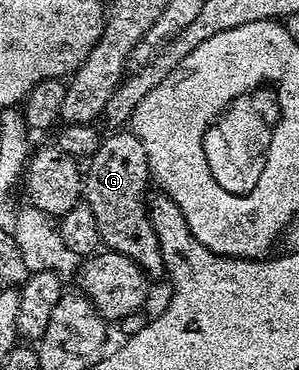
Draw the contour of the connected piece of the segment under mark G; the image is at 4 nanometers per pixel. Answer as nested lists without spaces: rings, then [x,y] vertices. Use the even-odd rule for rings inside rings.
[[[120,128],[100,141],[97,152],[86,163],[83,198],[93,212],[93,220],[97,220],[102,245],[108,250],[116,250],[121,256],[129,256],[129,260],[137,263],[144,274],[154,276],[162,275],[164,269],[161,244],[147,215],[147,182],[149,186],[145,148],[141,148],[141,140],[137,140],[130,129]]]

